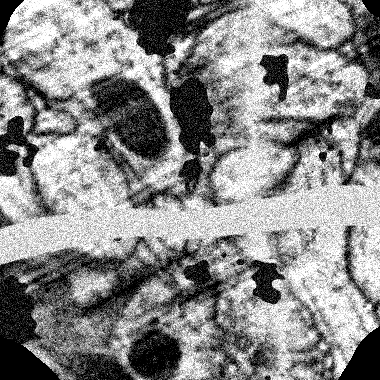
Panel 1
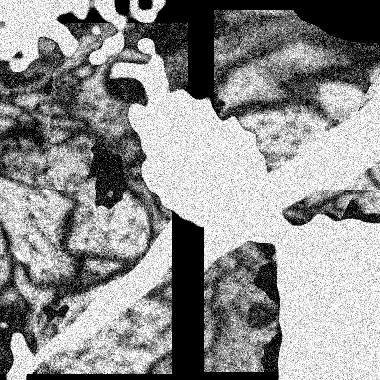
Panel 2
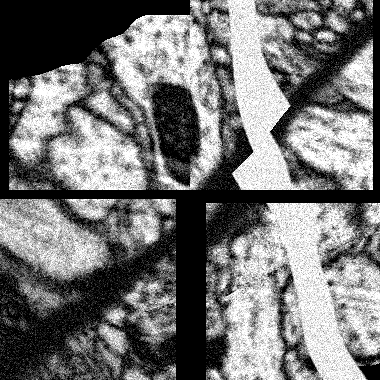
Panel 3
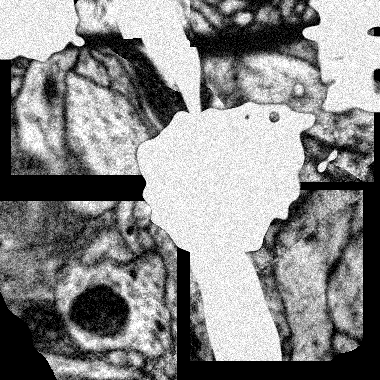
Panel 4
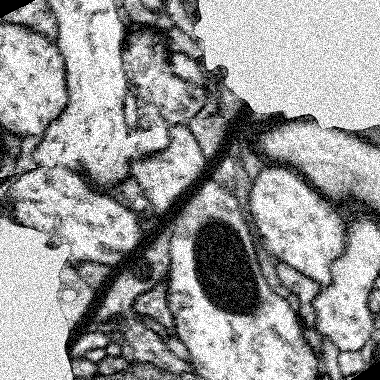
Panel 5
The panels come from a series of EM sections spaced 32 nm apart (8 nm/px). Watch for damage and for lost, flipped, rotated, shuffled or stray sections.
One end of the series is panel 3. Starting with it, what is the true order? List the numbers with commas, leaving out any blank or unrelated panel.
3, 5, 2, 1, 4

